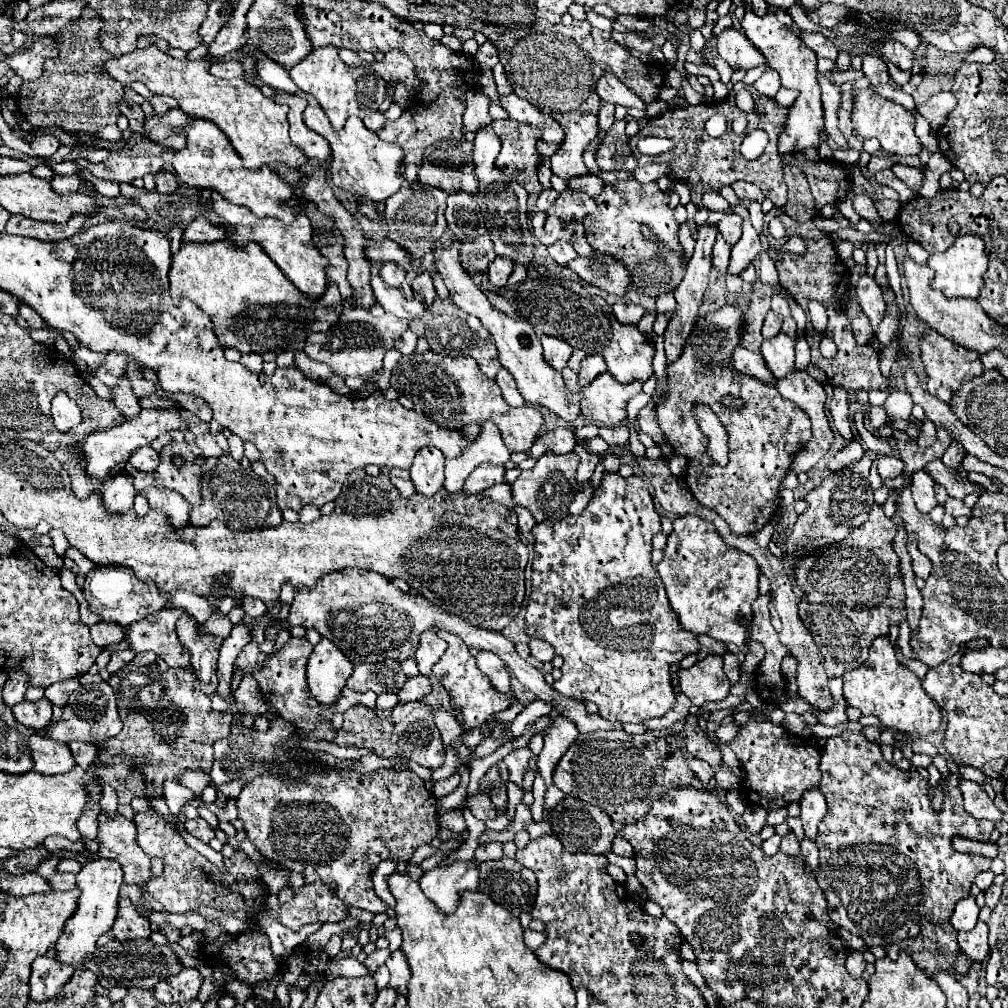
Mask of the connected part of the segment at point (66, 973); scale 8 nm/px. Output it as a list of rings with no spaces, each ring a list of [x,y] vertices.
[[[40,956],[32,964],[30,976],[30,998],[48,1000],[54,998],[62,984],[72,976],[74,968],[60,962],[56,956]]]

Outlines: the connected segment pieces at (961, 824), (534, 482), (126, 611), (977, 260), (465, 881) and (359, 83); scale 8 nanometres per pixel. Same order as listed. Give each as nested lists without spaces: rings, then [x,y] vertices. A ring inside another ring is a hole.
[[[842,732],[840,736],[832,736],[826,740],[826,746],[822,748],[822,760],[820,760],[820,772],[822,772],[822,780],[820,780],[820,788],[822,788],[822,794],[826,796],[826,802],[828,802],[828,812],[826,816],[822,818],[820,826],[818,826],[818,836],[816,836],[816,844],[820,848],[820,866],[816,870],[816,880],[820,882],[824,894],[826,894],[826,900],[828,900],[828,910],[830,910],[830,918],[836,926],[840,928],[846,928],[850,930],[852,934],[860,936],[868,946],[888,946],[888,944],[894,944],[894,942],[902,942],[906,938],[914,938],[920,934],[920,922],[922,920],[928,920],[928,922],[946,922],[950,920],[950,914],[954,910],[954,904],[960,900],[960,898],[966,898],[970,894],[970,886],[976,878],[978,872],[982,870],[990,870],[990,858],[986,856],[976,856],[976,854],[960,854],[952,848],[952,836],[956,834],[962,834],[966,832],[966,836],[970,838],[978,838],[978,840],[990,840],[990,834],[994,830],[994,822],[990,820],[976,820],[972,818],[966,810],[964,810],[964,804],[962,804],[962,792],[956,788],[958,786],[958,778],[956,774],[948,774],[948,778],[942,778],[934,788],[930,788],[928,780],[924,780],[918,772],[914,770],[900,770],[896,766],[890,766],[884,756],[882,756],[882,750],[876,742],[870,742],[866,740],[866,736],[860,732]],[[942,790],[944,792],[944,808],[940,812],[936,812],[932,808],[932,798],[934,794]]]
[[[546,452],[536,460],[536,466],[530,470],[520,472],[518,480],[512,484],[512,498],[516,506],[524,506],[532,512],[536,522],[542,520],[560,520],[568,516],[568,506],[572,504],[572,498],[576,494],[576,468],[578,468],[578,454],[568,452],[568,454],[554,454]]]
[[[114,564],[98,566],[86,576],[84,598],[90,612],[102,616],[104,622],[116,622],[124,628],[136,620],[144,620],[152,612],[162,610],[168,602],[168,596],[160,594],[160,590],[152,582],[140,582],[132,570]]]
[[[958,236],[956,242],[942,254],[932,254],[928,258],[928,266],[934,268],[936,276],[932,286],[942,290],[948,298],[978,298],[984,288],[984,274],[988,270],[988,258],[984,254],[984,242],[978,236]]]
[[[476,860],[454,862],[448,868],[434,868],[420,878],[422,892],[436,904],[444,914],[452,914],[466,890],[478,890]]]
[[[336,46],[314,48],[300,64],[290,68],[290,78],[294,80],[294,84],[300,90],[312,94],[320,102],[320,106],[328,114],[334,130],[340,130],[350,116],[364,118],[372,110],[378,110],[380,102],[386,96],[386,84],[376,74],[376,70],[370,68],[370,66],[364,66],[364,68],[346,66],[338,56]]]

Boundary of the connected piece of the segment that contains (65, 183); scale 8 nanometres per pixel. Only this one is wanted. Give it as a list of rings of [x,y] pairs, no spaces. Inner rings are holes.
[[[54,176],[52,178],[52,190],[56,194],[68,194],[68,192],[76,192],[80,186],[80,178],[78,176]]]

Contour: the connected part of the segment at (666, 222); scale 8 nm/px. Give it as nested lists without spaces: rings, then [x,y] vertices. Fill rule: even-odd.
[[[618,180],[604,184],[600,196],[594,198],[598,212],[584,218],[588,244],[596,250],[608,250],[624,262],[632,274],[632,286],[640,286],[642,292],[658,296],[666,290],[674,290],[684,278],[684,266],[680,266],[682,246],[678,244],[678,222],[668,208],[668,194],[658,188],[656,182],[640,184],[638,180]],[[646,224],[660,242],[646,242],[640,234],[640,226]]]

